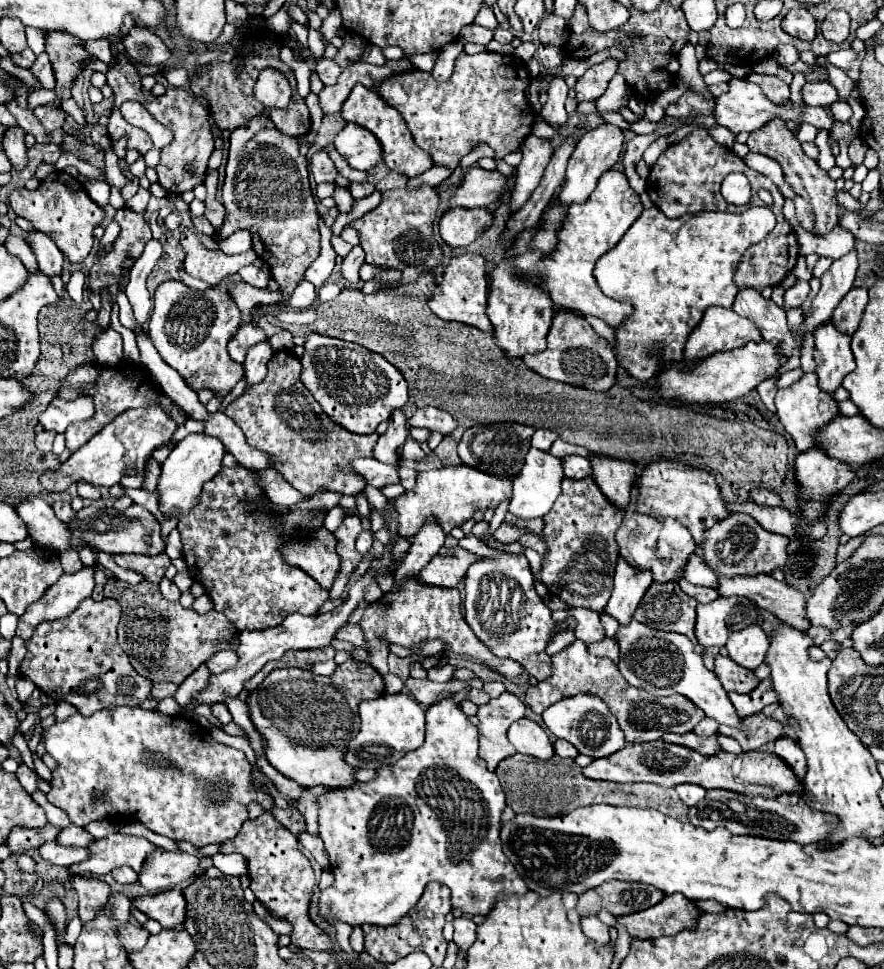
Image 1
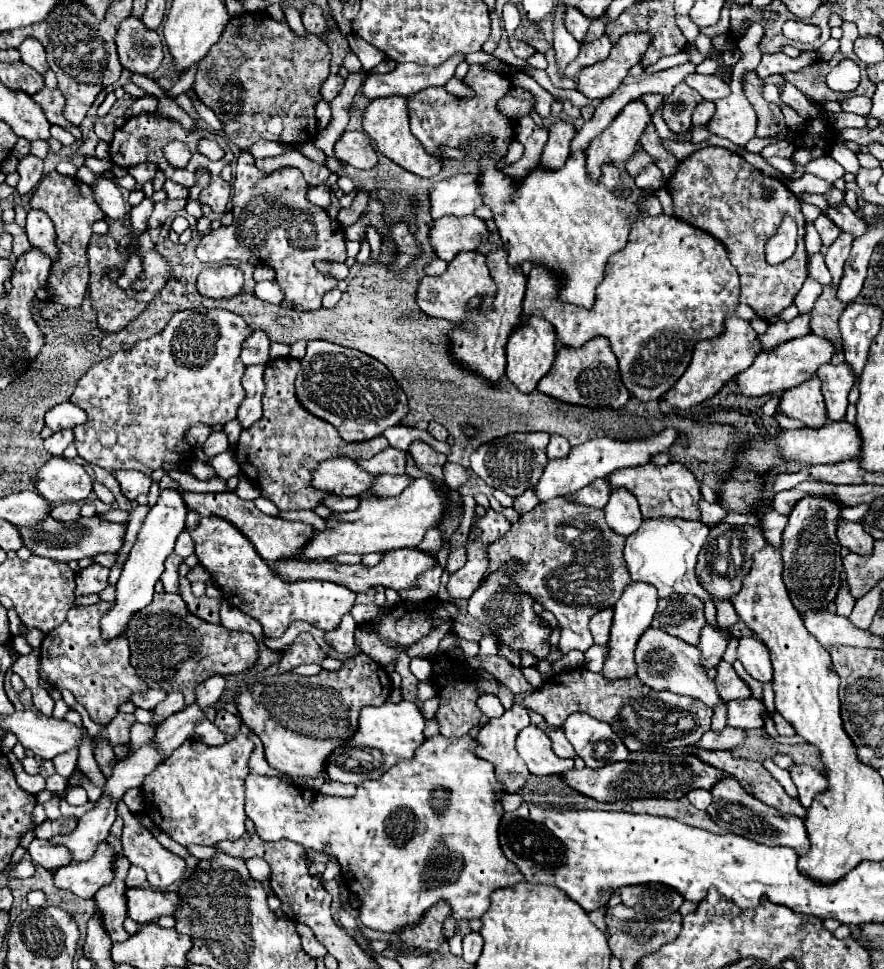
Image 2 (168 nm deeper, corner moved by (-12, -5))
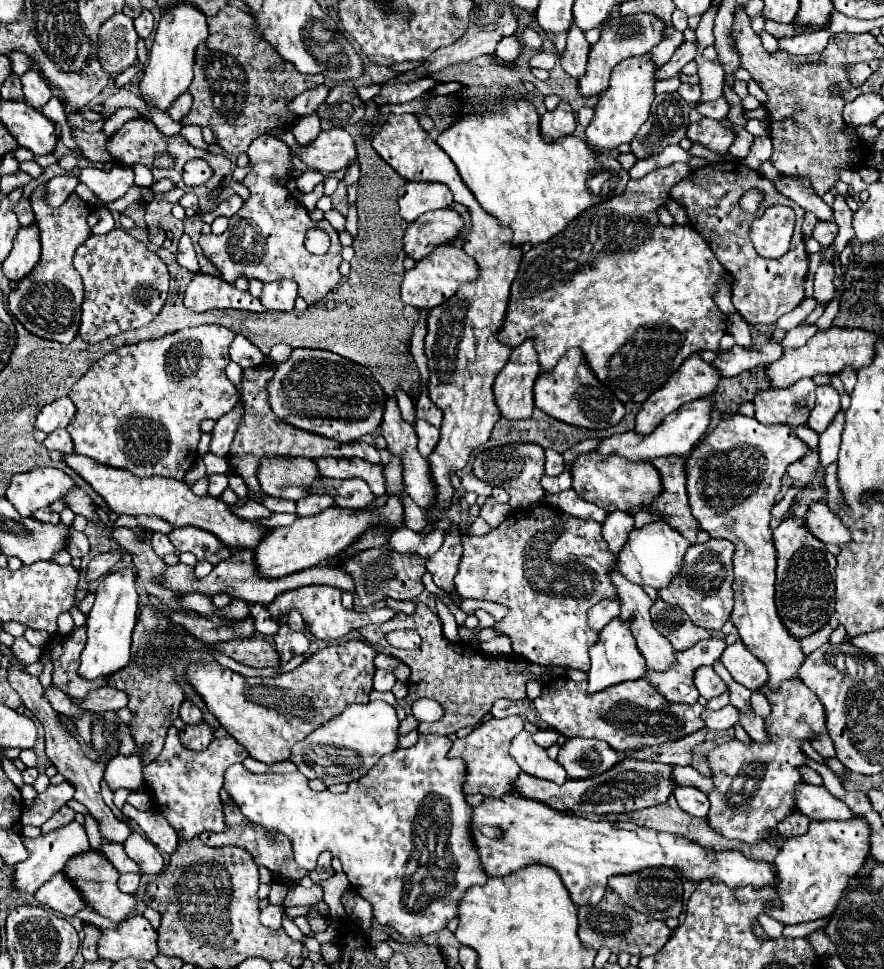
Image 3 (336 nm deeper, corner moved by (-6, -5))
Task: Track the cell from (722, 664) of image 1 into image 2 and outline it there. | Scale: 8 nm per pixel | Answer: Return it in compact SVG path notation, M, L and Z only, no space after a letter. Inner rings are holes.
M719 662L717 666L717 676L715 676L715 686L717 686L717 692L719 696L729 702L729 700L735 700L735 698L749 698L751 692L747 688L747 684L735 674L733 666L729 662Z

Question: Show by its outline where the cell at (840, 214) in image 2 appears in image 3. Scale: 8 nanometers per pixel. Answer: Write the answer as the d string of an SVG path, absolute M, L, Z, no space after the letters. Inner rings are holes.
M781 178L779 182L775 182L777 190L791 198L793 202L797 202L805 212L813 212L819 220L833 220L833 208L827 206L809 186L807 180L793 180L793 178Z

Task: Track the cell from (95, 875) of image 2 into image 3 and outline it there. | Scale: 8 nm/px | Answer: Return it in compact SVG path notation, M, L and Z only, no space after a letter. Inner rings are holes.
M63 872L53 876L53 880L45 882L35 892L35 898L41 904L45 904L45 906L49 906L49 908L53 908L65 916L73 916L87 906L85 898L79 894L79 888Z

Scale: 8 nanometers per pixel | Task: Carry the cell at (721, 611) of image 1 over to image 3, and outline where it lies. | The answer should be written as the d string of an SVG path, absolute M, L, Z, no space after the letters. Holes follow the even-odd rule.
M701 640L693 648L687 648L683 652L677 652L677 662L663 674L659 672L647 672L647 678L653 686L659 688L659 692L669 702L683 702L683 704L695 704L699 698L699 692L693 684L693 672L699 666L713 664L725 646L705 646L707 640Z

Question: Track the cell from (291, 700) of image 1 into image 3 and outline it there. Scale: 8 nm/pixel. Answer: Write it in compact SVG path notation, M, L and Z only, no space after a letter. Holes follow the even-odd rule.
M353 640L353 642L343 642L343 644L323 648L317 654L309 656L299 668L287 674L281 674L277 678L247 678L219 664L189 666L187 678L193 684L193 688L201 694L207 708L215 714L219 724L245 746L245 750L253 760L259 760L263 764L277 764L277 762L289 760L289 752L293 744L297 744L297 740L303 740L309 732L317 730L321 724L325 724L325 720L331 720L333 716L337 716L337 712L341 712L349 704L369 702L369 694L373 690L375 656L377 656L377 650L371 644Z

